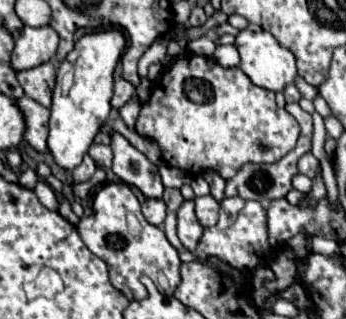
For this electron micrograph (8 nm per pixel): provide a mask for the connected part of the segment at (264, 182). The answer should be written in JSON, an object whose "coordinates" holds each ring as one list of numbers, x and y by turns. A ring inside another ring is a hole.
{"coordinates":[[287,104,287,110,291,110,291,116,295,116,295,120,301,126,301,136,297,140,295,150,291,150,287,156,283,156,281,160,273,162,273,164,245,164,239,168,239,172,227,180,227,188,225,188,225,196,239,196,245,200,257,200,261,204,269,204,271,200,277,198,285,198,285,194,291,190,291,178,297,174,297,160,311,150,311,136,313,136,313,122,311,122,311,114,307,114,305,110,301,110,299,104]]}

